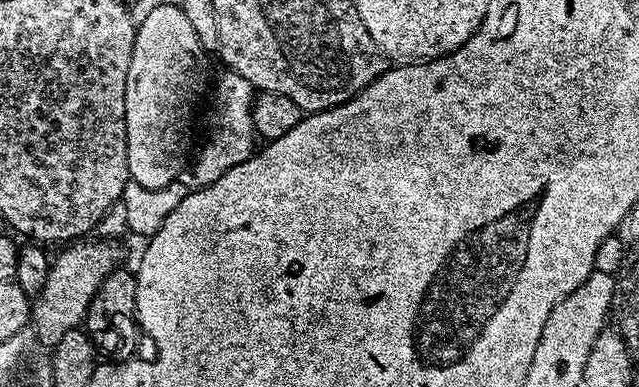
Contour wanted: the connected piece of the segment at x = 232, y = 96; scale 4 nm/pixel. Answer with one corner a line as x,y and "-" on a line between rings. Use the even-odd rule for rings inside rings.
222,70
214,89
210,92
210,113
206,116
206,137
198,148
198,157
193,157
195,185
214,184
228,170
240,166
256,151
256,137
252,122
252,106
256,90
240,74

